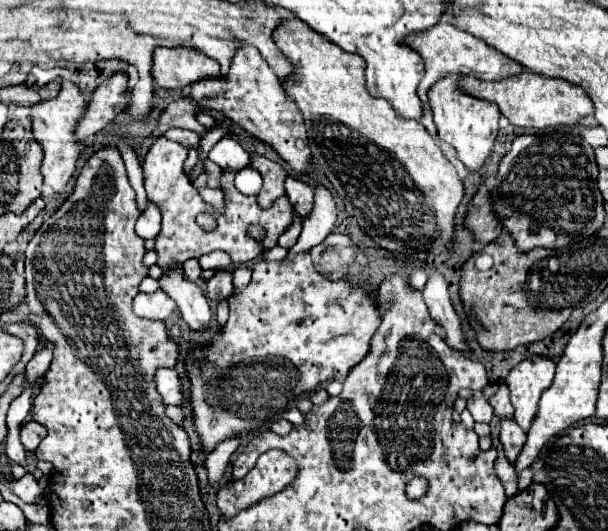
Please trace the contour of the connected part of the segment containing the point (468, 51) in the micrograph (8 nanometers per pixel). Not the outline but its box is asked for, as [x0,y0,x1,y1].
[402,23,522,139]

